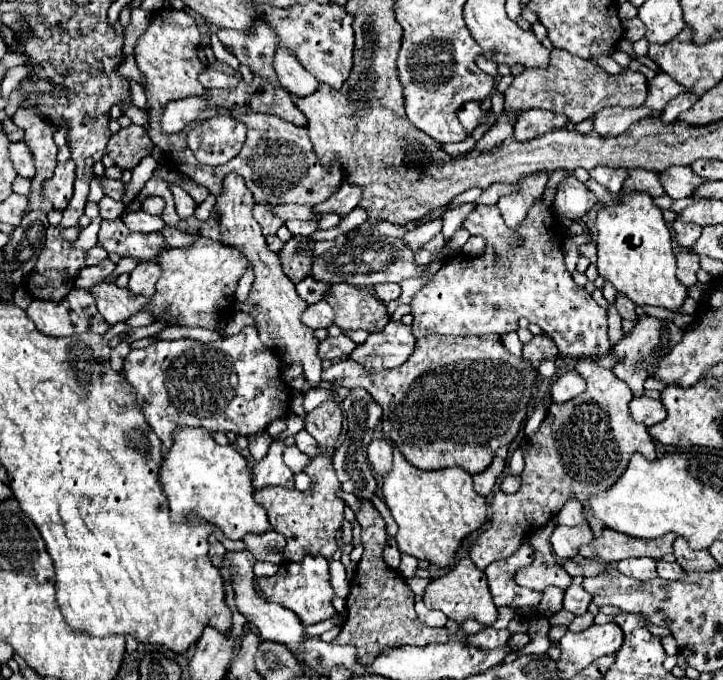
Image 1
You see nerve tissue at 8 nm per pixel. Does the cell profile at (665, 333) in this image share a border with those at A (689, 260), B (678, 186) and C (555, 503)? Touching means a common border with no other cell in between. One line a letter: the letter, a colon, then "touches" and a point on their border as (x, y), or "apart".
A: apart
B: apart
C: touches (623, 381)

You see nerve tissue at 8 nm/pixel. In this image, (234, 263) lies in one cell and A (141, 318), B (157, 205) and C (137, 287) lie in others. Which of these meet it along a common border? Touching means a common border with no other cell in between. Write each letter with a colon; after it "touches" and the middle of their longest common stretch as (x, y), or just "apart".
A: touches (151, 313)
B: apart
C: touches (158, 278)

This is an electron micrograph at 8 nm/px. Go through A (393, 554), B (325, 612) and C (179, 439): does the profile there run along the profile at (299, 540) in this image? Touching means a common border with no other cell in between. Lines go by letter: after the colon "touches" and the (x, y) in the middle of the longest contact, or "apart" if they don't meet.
A: apart
B: touches (305, 555)
C: touches (262, 507)

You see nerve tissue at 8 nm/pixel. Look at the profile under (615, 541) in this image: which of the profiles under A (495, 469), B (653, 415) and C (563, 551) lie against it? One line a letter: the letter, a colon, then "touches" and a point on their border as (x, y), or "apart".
A: apart
B: apart
C: touches (586, 544)

